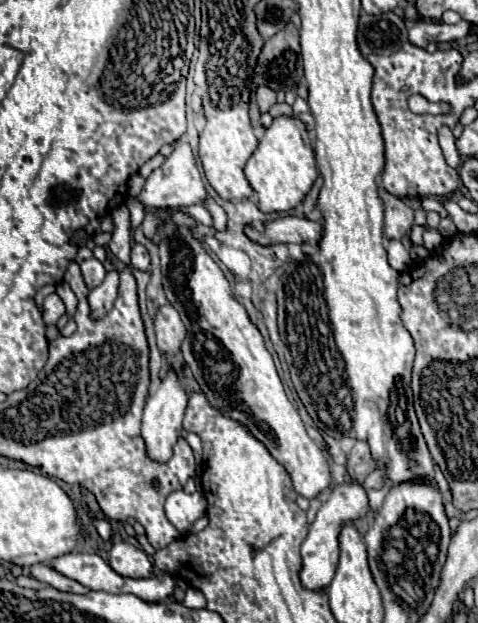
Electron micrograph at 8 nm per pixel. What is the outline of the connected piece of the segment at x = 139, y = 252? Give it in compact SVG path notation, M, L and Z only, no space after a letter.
M133 244L133 248L131 248L131 268L143 270L143 272L149 270L149 252L143 244Z

